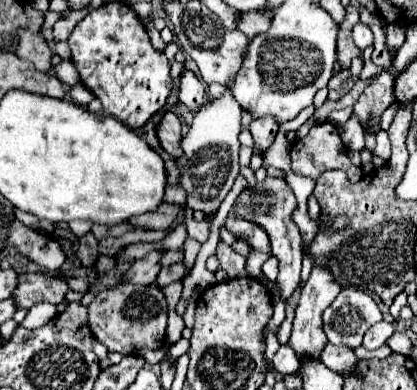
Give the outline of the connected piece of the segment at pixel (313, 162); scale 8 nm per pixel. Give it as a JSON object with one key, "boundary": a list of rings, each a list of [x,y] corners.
{"boundary":[[[331,122],[315,124],[305,138],[291,146],[289,156],[291,170],[299,176],[309,176],[315,180],[323,174],[323,170],[337,168],[347,174],[349,182],[361,180],[361,168],[349,160],[339,130]]]}

